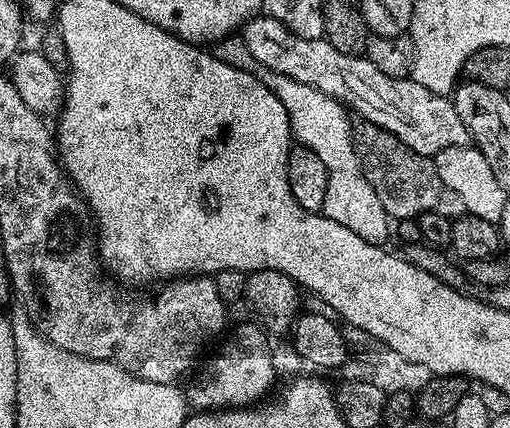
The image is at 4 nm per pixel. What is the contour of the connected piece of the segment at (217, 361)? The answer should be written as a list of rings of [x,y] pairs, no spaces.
[[[240,324],[235,329],[221,344],[220,351],[205,364],[204,371],[193,380],[192,387],[187,387],[186,397],[197,411],[254,406],[267,399],[268,389],[277,385],[276,362],[268,351],[265,331],[256,324]]]

